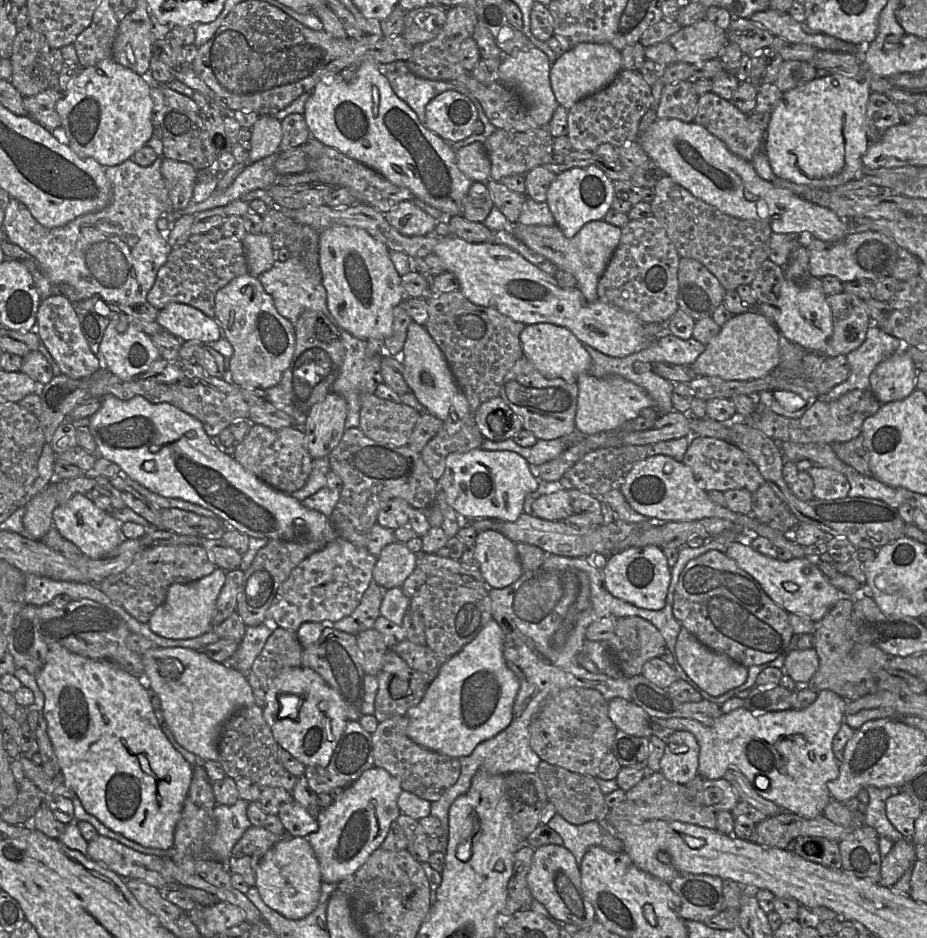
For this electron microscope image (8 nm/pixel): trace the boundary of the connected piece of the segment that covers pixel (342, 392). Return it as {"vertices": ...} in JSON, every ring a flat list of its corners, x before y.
{"vertices":[[340,329,340,335,344,359,331,389,347,402,346,429,357,428,360,396,374,393,378,382,381,382,382,356,368,356,365,340,360,340,343,329]]}

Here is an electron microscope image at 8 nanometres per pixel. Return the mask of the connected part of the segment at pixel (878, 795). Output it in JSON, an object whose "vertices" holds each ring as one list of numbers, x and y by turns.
{"vertices":[[868,786,865,789,869,803,866,806,864,824,875,829,879,836,887,837,894,843,902,839,903,835,895,829,886,815,886,800,895,794,892,794,888,787]]}

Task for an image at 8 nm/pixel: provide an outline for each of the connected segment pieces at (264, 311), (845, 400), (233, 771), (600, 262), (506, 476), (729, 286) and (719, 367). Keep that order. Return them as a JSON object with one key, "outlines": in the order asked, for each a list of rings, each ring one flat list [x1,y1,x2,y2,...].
{"outlines":[[[245,274,218,290,215,295,215,320,222,330,222,336,233,349,228,380,238,387,263,390,279,385,294,354,295,326,278,313,272,297,259,280]],[[854,389,834,401,825,402,817,399,812,405,808,405,804,414,799,418,779,415,757,403,753,413,746,417,745,423,761,430,766,436,777,442,815,442,832,445,847,442,861,435,863,422,874,415,880,407,881,403,870,389]],[[256,703,243,707,227,719,221,727,218,741,219,759,231,778,248,777,260,787,278,787,292,792,298,777,290,773,279,757,279,745,263,717,263,708]],[[604,220,586,223,571,238,566,238,556,226,526,226,519,223,510,225,512,234,531,250,549,259,559,270,570,272,577,280,577,287,589,301,597,301,597,285,604,273,621,237,621,229]],[[481,448,449,454,445,471,437,482,445,493,448,505,464,521,490,519,515,522,523,513,526,496,540,485,534,468,519,454]],[[663,176,653,191,652,216,663,225,681,258,699,261,726,291,736,291,740,285,751,284,759,267,769,257,769,240,773,231,768,224,729,216,697,199,668,176]],[[759,312,733,315,706,345,691,365,697,376,716,376,724,380,751,380,769,374,780,363,780,333,774,323]]]}

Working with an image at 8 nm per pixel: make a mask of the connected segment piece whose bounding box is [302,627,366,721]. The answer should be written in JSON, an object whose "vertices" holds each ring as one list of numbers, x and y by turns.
{"vertices":[[325,627,317,642,304,648,302,665,317,672,326,683,338,692,345,703,350,721,359,721,365,715,362,712,365,696,363,656,357,645,356,635]]}

